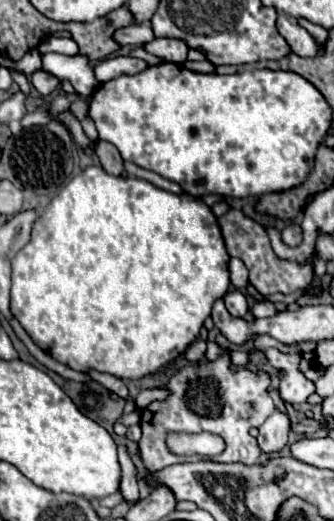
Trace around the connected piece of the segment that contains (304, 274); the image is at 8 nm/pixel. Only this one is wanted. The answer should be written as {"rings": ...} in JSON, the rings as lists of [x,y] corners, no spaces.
{"rings":[[[230,209],[226,215],[218,217],[218,225],[226,243],[226,249],[236,249],[234,255],[236,257],[244,257],[242,261],[246,263],[248,271],[250,271],[250,285],[260,291],[264,297],[274,295],[274,293],[294,293],[298,289],[304,289],[306,285],[310,285],[314,271],[312,265],[298,265],[298,263],[290,263],[290,261],[282,261],[274,255],[272,247],[270,247],[270,237],[264,231],[264,227],[260,227],[256,221],[252,221],[250,217],[246,217],[242,211],[238,209]]]}

